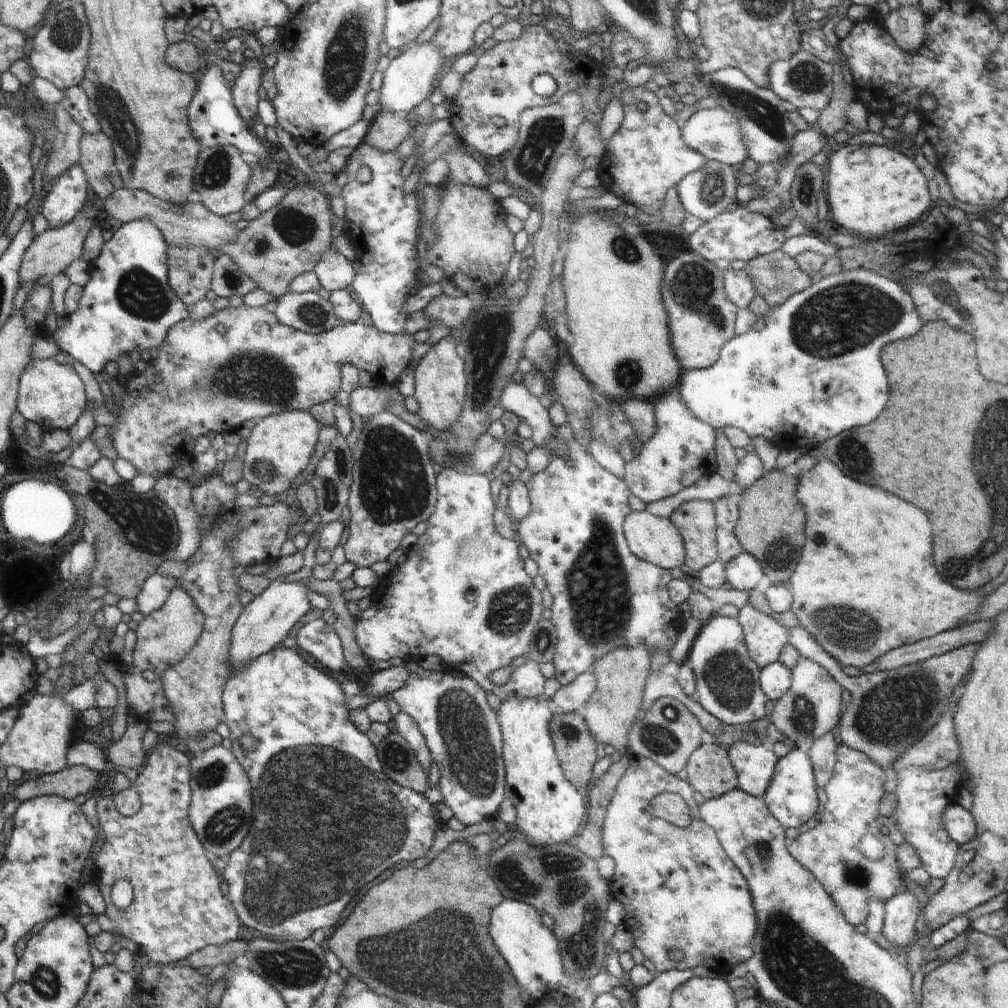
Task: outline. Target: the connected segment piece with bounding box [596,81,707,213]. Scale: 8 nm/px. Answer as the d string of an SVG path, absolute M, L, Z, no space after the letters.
M616 81L611 90L611 100L613 98L618 98L624 106L626 122L622 124L622 138L608 141L606 154L599 162L596 171L601 184L624 202L639 204L643 209L660 213L669 190L676 188L687 174L702 168L707 159L684 142L681 127L664 114L655 93L645 87L632 88L624 81Z

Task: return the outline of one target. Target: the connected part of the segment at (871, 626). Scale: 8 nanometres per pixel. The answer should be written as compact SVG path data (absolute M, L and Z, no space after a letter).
M818 459L817 463L810 470L799 472L798 500L801 505L810 510L810 526L806 526L806 550L801 553L801 560L798 561L796 572L790 578L788 589L792 593L793 601L791 612L797 616L799 625L808 631L808 634L840 665L862 668L873 664L874 660L892 648L898 648L904 644L910 644L924 638L936 636L940 632L951 630L961 626L961 622L969 617L970 613L980 612L984 605L985 597L976 596L976 591L963 591L955 586L950 586L940 578L940 574L934 568L934 522L922 510L920 506L914 506L914 502L906 502L906 498L896 498L894 494L884 492L876 486L866 486L856 480L852 480L836 464L828 459Z

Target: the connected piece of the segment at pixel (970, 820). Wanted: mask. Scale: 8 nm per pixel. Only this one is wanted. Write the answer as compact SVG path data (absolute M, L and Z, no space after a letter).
M960 803L950 805L944 812L944 828L959 846L972 841L977 834L973 815Z

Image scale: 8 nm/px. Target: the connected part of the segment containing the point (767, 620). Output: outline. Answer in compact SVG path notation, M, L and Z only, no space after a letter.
M749 604L740 609L736 620L741 624L748 654L760 669L779 660L781 648L789 642L785 626Z

